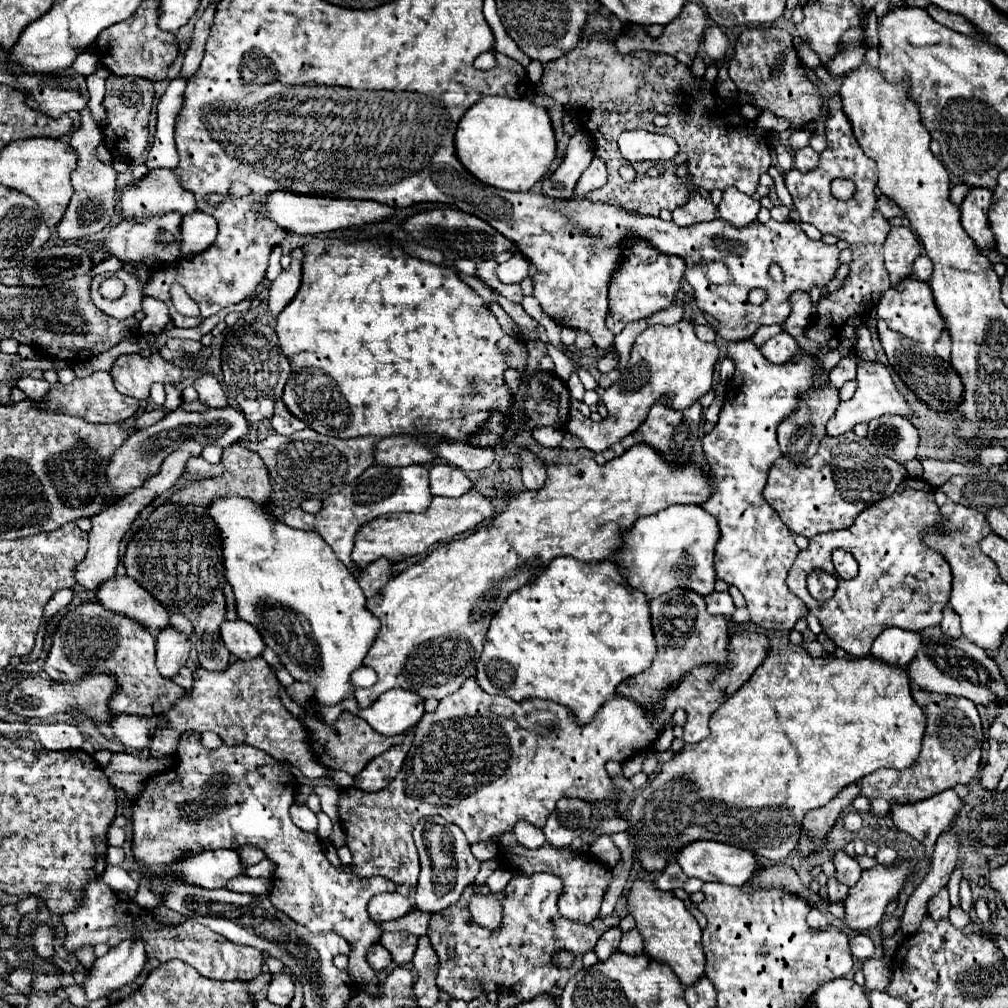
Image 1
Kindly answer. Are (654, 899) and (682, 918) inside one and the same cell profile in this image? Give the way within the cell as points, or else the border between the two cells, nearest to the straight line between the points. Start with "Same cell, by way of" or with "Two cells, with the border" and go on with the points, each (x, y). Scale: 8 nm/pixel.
Same cell, by way of (679, 917)

